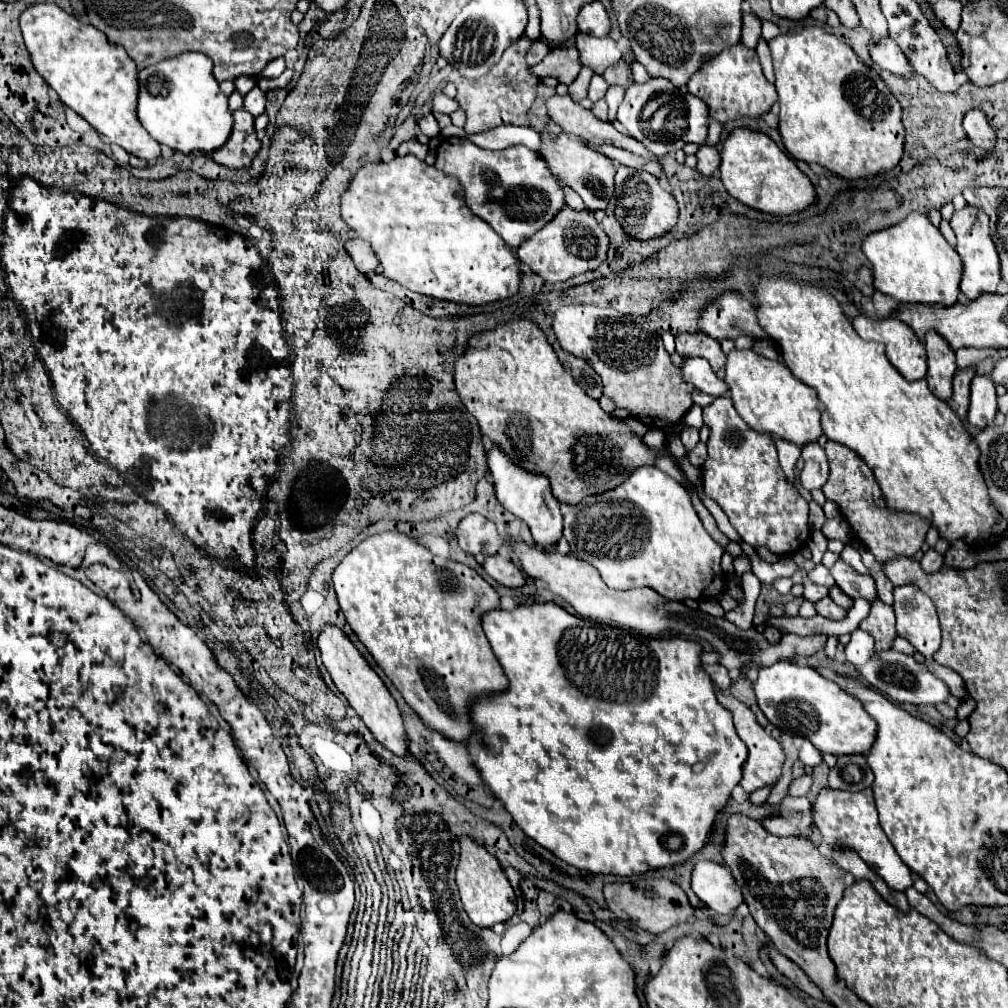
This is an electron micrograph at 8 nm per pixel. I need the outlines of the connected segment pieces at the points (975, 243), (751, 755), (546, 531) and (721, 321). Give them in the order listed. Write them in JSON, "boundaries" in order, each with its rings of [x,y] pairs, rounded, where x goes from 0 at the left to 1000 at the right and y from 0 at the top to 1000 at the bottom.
{"boundaries":[[[[956,205],[946,211],[942,223],[950,237],[948,249],[956,261],[956,273],[954,273],[954,281],[952,281],[954,291],[960,297],[970,297],[970,293],[974,293],[974,291],[986,291],[992,281],[992,257],[990,257],[986,239],[982,237],[980,213],[974,211],[970,205]]],[[[710,686],[710,691],[712,691],[712,695],[714,695],[714,699],[718,699],[726,709],[728,709],[728,721],[730,721],[730,725],[732,725],[732,729],[734,729],[734,733],[740,737],[740,741],[742,741],[742,755],[738,757],[738,771],[736,771],[736,775],[734,775],[734,779],[742,785],[742,787],[746,787],[746,785],[750,785],[750,783],[756,783],[756,781],[766,781],[772,773],[774,773],[774,769],[776,769],[776,759],[778,759],[778,745],[776,745],[776,739],[768,733],[768,731],[764,731],[764,729],[760,729],[760,725],[754,721],[754,717],[750,715],[750,709],[738,699],[738,697],[734,697],[730,691],[718,691],[714,686]]],[[[488,443],[488,447],[484,447],[482,453],[484,453],[486,469],[490,473],[492,493],[500,501],[500,505],[510,509],[514,515],[518,515],[526,523],[528,533],[536,543],[540,545],[550,543],[558,533],[558,509],[556,509],[554,495],[546,487],[544,475],[540,471],[518,467],[494,443]]],[[[718,291],[712,299],[704,301],[704,305],[694,314],[694,324],[704,334],[730,336],[734,332],[742,332],[748,336],[762,336],[760,328],[754,326],[750,305],[736,297],[732,291]]]]}

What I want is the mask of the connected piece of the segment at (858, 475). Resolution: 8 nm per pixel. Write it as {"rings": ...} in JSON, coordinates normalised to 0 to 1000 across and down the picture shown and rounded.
{"rings":[[[821,438],[817,445],[823,459],[823,473],[815,487],[821,497],[827,497],[833,503],[835,511],[845,523],[847,533],[869,553],[871,559],[881,559],[883,555],[905,553],[911,549],[923,519],[903,509],[883,509],[877,501],[875,487],[865,471],[865,465],[845,445],[827,438]]]}

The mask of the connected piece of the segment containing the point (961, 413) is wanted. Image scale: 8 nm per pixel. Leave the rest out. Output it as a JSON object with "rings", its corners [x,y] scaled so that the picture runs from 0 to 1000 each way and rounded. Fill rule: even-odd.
{"rings":[[[966,364],[950,366],[946,372],[946,394],[944,394],[944,404],[948,406],[948,412],[958,420],[958,408],[962,400],[962,378],[968,372]]]}

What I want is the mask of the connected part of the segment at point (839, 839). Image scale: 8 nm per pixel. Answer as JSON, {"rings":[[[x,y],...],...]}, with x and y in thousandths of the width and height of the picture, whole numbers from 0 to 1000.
{"rings":[[[817,781],[806,797],[806,818],[813,824],[817,836],[821,836],[823,842],[837,840],[849,844],[855,850],[855,854],[859,854],[861,860],[879,874],[883,882],[899,884],[901,880],[907,878],[905,864],[897,858],[897,854],[893,852],[893,848],[889,846],[889,842],[885,840],[885,836],[881,834],[879,826],[871,816],[871,805],[867,799],[865,783],[845,787]]]}

